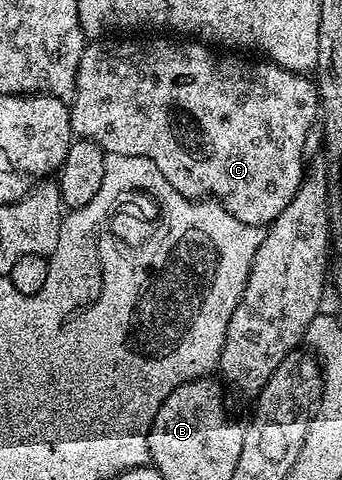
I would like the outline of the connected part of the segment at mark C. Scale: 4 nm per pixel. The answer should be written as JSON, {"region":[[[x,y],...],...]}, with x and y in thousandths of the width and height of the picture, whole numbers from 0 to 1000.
{"region":[[[453,73],[444,85],[313,85],[278,81],[246,92],[237,131],[225,140],[225,173],[219,198],[205,204],[208,273],[222,288],[269,294],[301,308],[304,319],[342,323],[401,323],[459,340],[459,356],[482,365],[482,373],[520,402],[561,415],[626,415],[646,421],[658,440],[705,465],[778,473],[845,431],[851,417],[874,404],[892,367],[892,329],[898,319],[898,275],[924,267],[939,244],[933,225],[933,190],[906,158],[868,152],[857,144],[836,144],[801,135],[778,123],[719,127],[711,115],[652,115],[637,119],[626,100],[594,90],[573,90],[558,81],[491,81],[477,73]]]}

